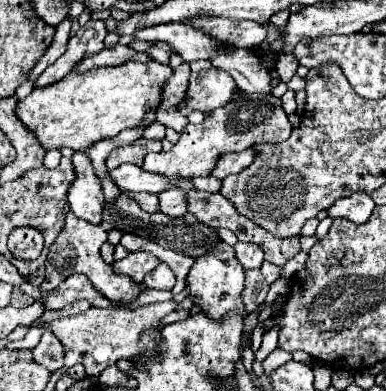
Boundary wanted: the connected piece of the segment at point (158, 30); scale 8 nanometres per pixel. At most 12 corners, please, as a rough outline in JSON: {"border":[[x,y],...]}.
{"border":[[179,21],[133,33],[139,41],[167,41],[183,61],[211,59],[211,37]]}

